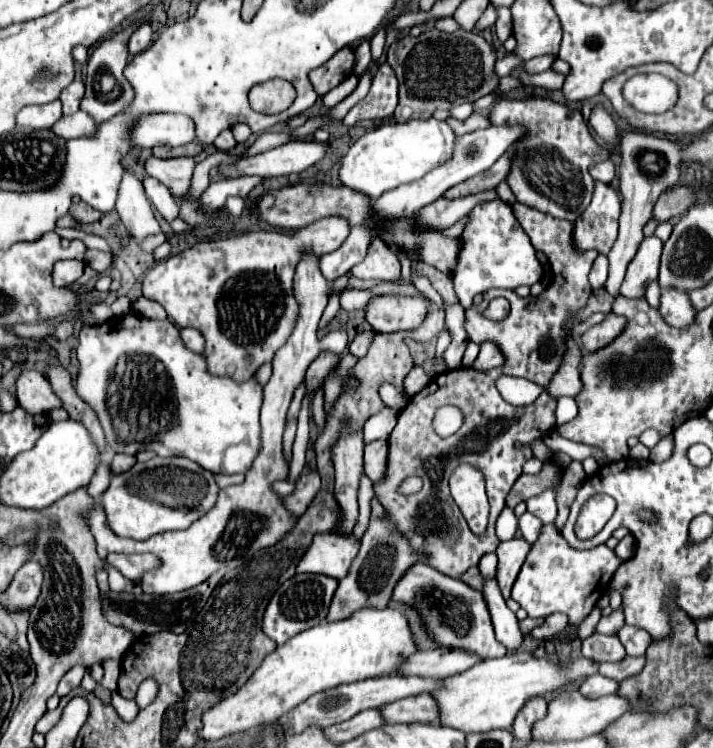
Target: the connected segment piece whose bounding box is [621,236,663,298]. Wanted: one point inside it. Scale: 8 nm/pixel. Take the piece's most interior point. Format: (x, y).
(642, 269)

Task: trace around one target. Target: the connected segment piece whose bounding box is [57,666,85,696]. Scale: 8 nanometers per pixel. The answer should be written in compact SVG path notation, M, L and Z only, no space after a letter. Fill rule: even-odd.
M77 666L77 668L71 668L59 682L59 688L57 688L57 694L59 696L65 696L69 694L73 688L77 688L83 680L83 674L85 674L85 668L83 666Z

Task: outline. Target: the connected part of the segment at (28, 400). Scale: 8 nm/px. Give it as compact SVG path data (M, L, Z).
M25 370L15 388L17 400L23 410L31 414L45 414L53 408L61 408L61 398L51 390L49 380L35 370Z

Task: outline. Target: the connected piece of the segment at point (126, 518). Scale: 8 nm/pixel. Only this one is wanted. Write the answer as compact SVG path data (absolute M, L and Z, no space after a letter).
M155 456L149 462L137 462L131 470L111 476L111 486L103 494L103 506L109 526L115 534L133 540L145 540L149 536L167 530L185 530L217 502L219 486L215 474L201 468L187 458L161 458Z

